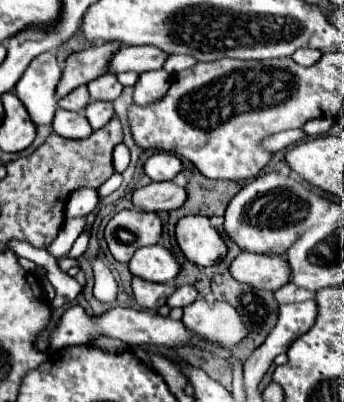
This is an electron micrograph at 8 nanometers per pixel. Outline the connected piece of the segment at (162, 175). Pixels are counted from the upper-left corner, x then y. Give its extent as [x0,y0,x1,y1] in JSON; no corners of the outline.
[144,153,182,181]

